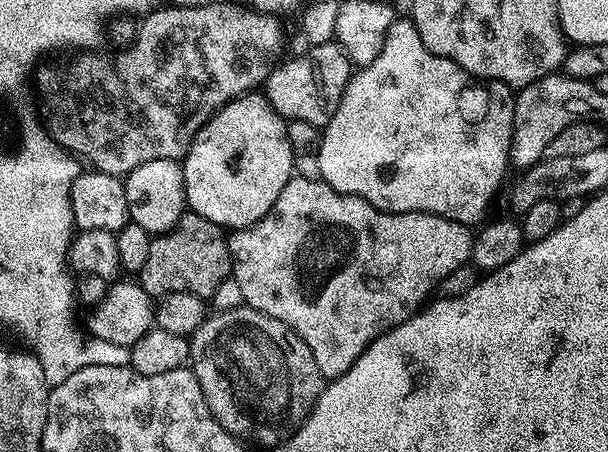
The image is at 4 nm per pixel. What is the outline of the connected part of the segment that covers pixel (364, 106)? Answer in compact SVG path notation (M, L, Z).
M397 18L391 24L390 30L388 30L387 36L383 40L381 50L377 54L377 58L373 58L373 62L371 64L362 65L362 67L360 67L358 71L352 75L351 79L347 81L346 88L342 89L340 96L343 97L340 98L339 105L337 105L336 108L334 105L333 111L330 113L329 119L321 132L321 154L319 157L321 158L321 179L323 183L327 184L333 190L344 192L347 196L359 196L365 202L369 202L372 206L374 206L374 208L380 208L383 212L428 212L429 214L444 216L450 220L456 220L457 222L461 222L462 224L468 226L478 225L480 221L484 219L482 216L486 214L487 207L490 206L491 199L495 196L495 191L497 191L503 184L503 175L506 174L507 168L509 169L509 161L511 158L511 127L513 126L515 96L513 95L513 90L508 84L502 84L499 80L489 80L484 82L474 76L470 76L465 69L461 66L457 66L449 58L439 57L437 54L433 54L421 42L421 34L417 34L413 21L409 18Z

